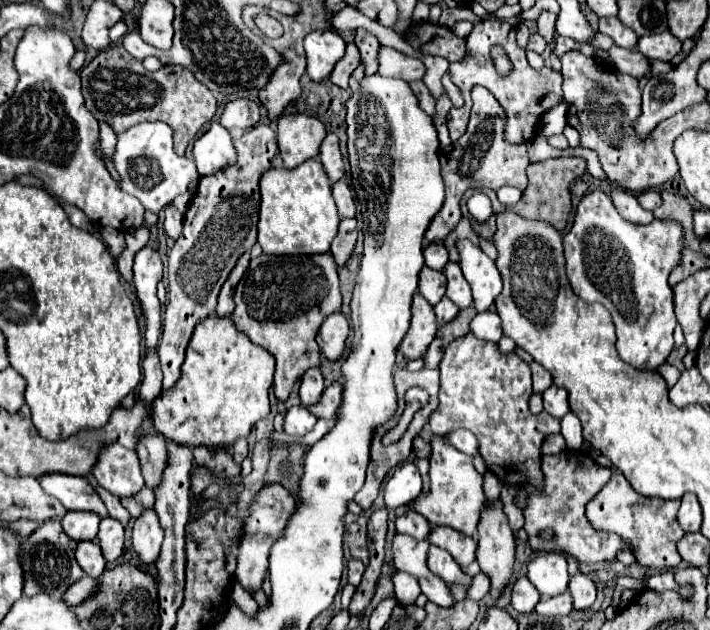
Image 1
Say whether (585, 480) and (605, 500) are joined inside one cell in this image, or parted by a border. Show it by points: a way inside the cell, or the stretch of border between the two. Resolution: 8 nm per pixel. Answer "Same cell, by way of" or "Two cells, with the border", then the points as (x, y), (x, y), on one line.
Two cells, with the border (613, 471), (612, 478), (608, 481), (608, 484), (604, 485), (604, 488), (586, 505), (586, 517), (593, 525)

